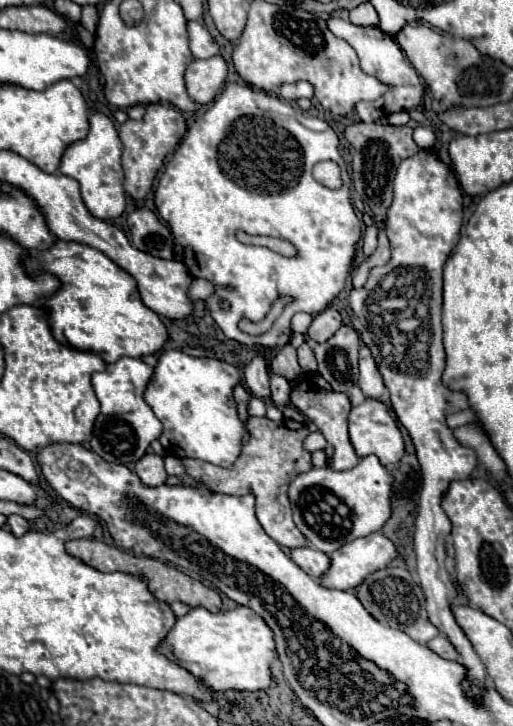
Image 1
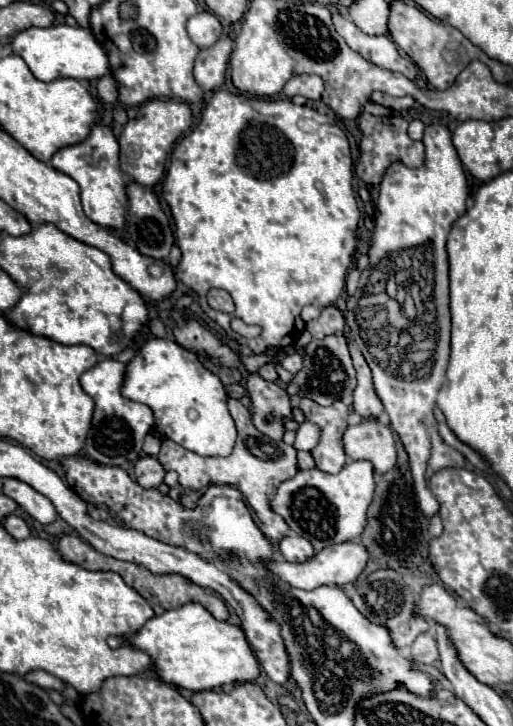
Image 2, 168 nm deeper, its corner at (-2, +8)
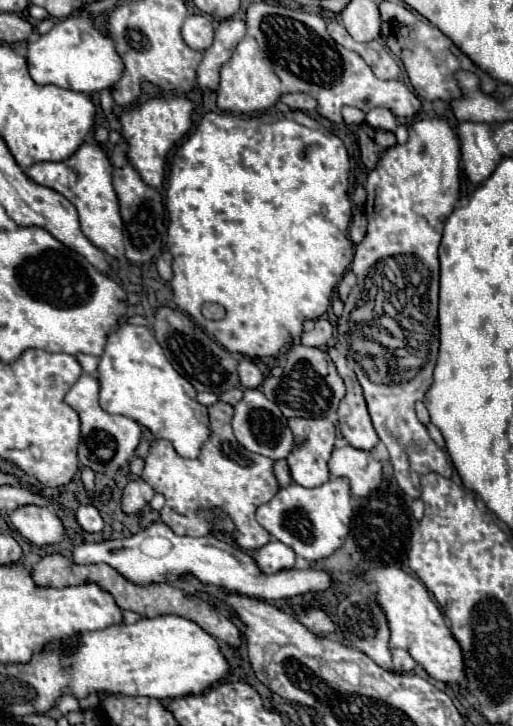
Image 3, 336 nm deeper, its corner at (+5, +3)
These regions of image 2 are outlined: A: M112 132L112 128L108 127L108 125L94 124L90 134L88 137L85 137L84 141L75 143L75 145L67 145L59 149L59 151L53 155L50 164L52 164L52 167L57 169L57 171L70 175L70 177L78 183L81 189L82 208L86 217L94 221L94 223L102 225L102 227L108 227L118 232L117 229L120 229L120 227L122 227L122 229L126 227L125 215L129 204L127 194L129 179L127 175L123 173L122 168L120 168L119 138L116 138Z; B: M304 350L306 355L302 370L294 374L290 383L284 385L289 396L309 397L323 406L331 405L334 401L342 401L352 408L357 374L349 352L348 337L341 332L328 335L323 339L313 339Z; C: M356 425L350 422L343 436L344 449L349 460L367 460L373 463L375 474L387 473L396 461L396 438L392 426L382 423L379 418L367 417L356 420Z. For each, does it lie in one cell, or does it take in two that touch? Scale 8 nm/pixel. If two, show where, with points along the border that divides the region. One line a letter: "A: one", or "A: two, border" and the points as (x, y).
A: one
B: one
C: one

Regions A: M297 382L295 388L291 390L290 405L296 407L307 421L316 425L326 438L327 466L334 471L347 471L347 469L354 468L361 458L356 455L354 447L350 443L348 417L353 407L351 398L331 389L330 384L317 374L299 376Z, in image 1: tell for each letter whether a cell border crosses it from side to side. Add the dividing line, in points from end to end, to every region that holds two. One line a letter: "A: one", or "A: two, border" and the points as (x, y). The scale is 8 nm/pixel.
A: one

